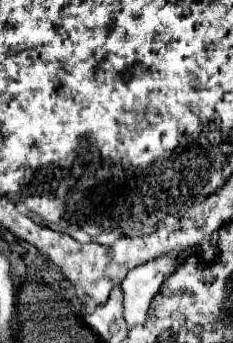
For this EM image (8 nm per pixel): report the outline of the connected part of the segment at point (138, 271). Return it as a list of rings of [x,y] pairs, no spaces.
[[[166,253],[144,265],[130,269],[126,279],[122,281],[124,319],[130,327],[146,321],[146,313],[152,297],[160,291],[160,285],[176,267],[178,267],[176,255]]]

